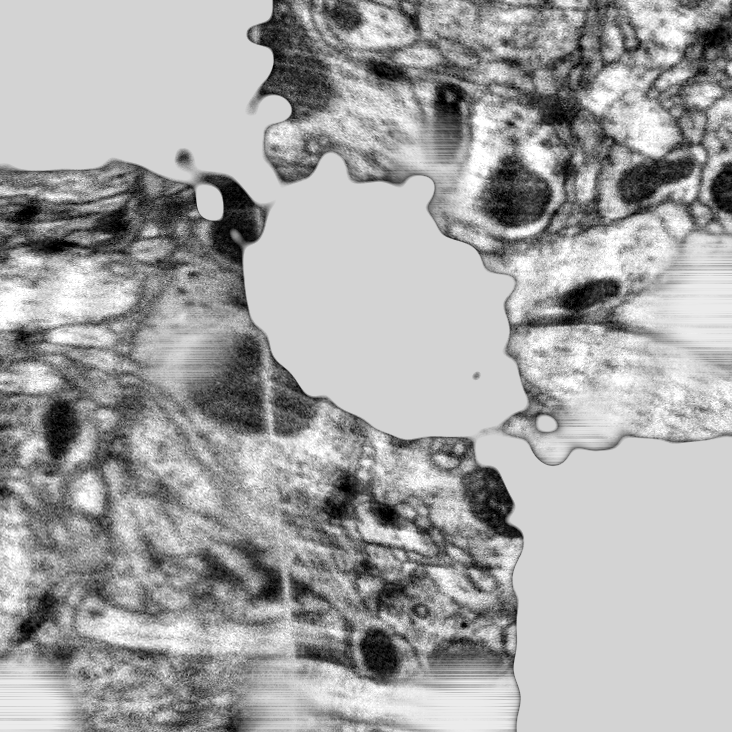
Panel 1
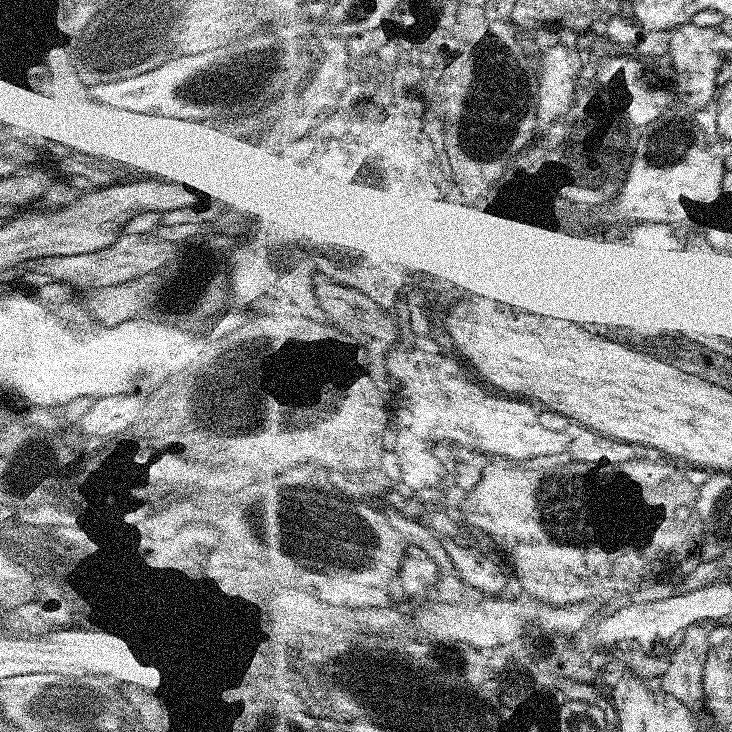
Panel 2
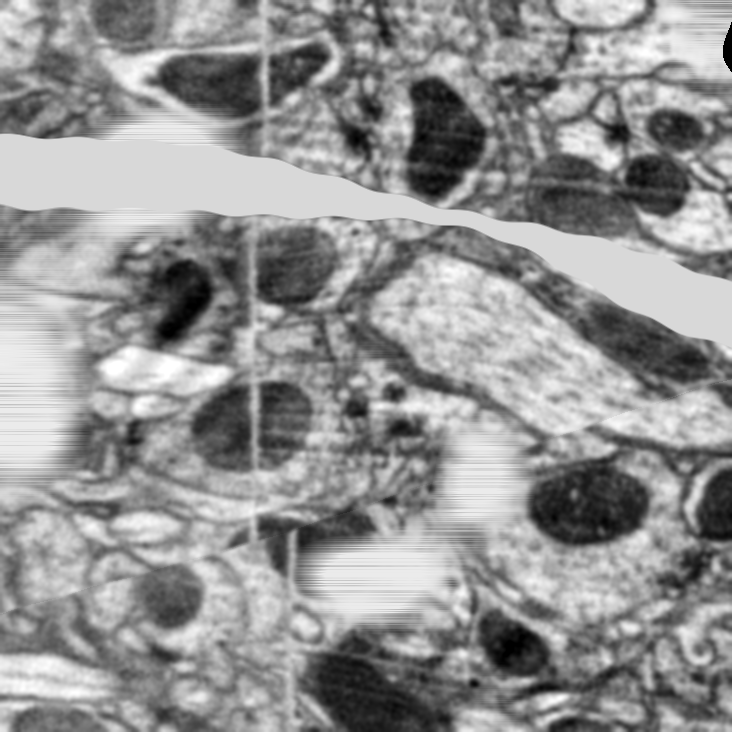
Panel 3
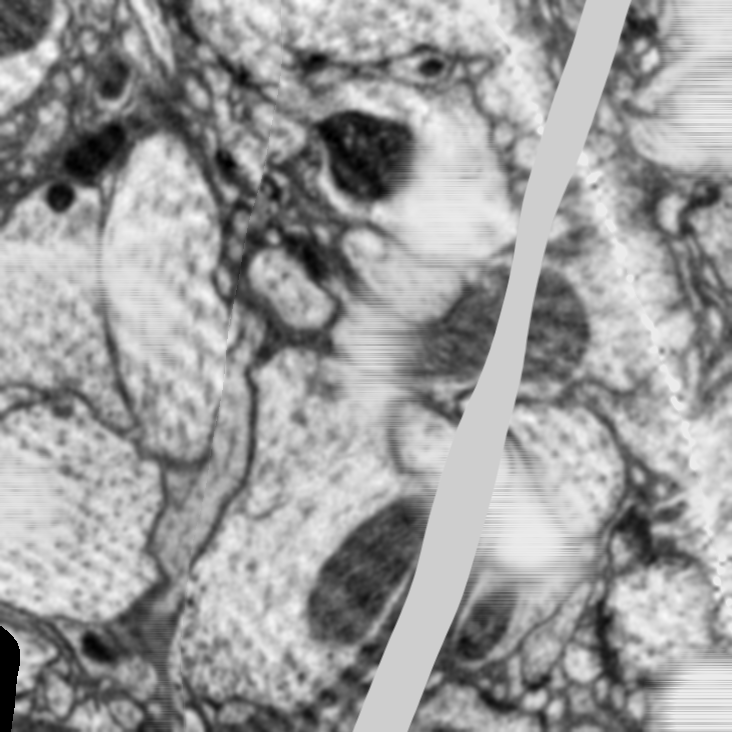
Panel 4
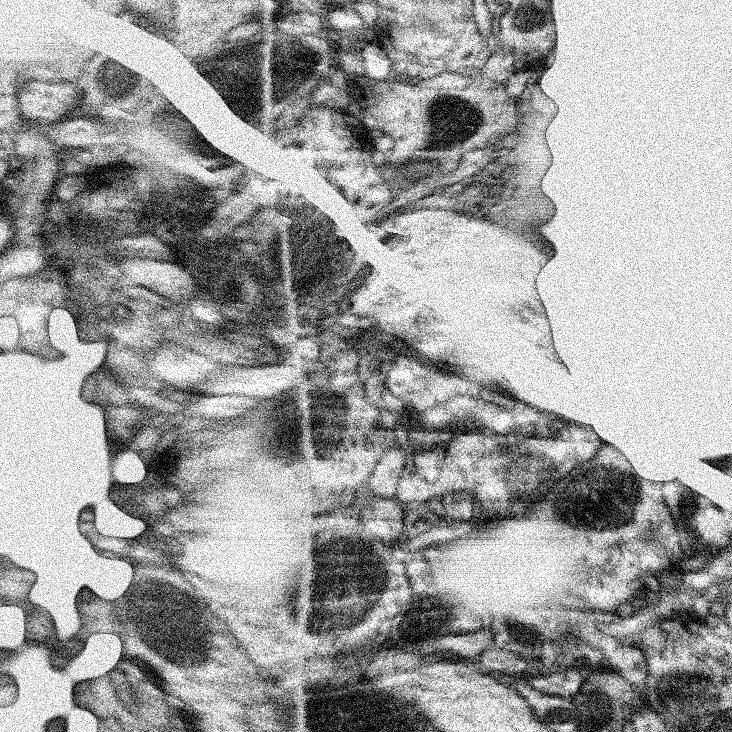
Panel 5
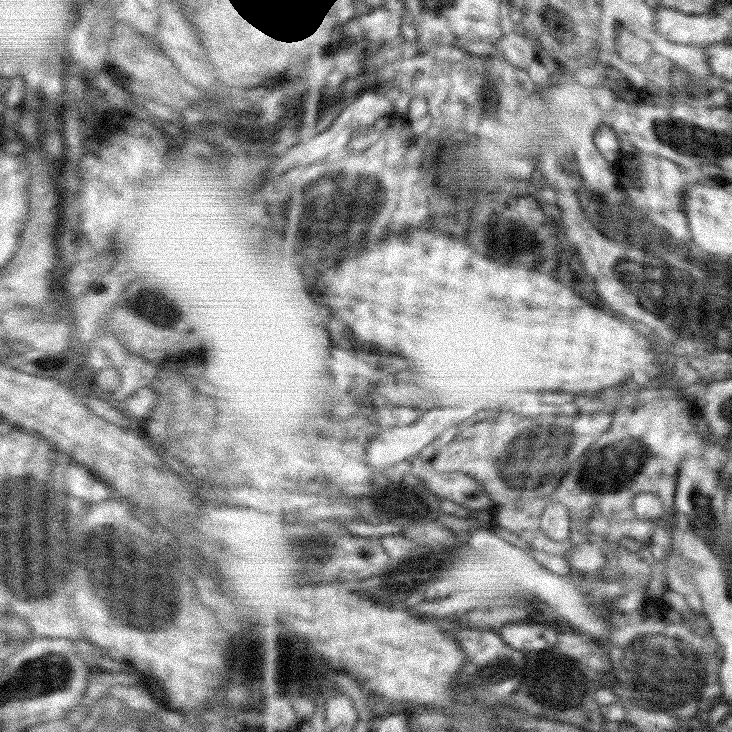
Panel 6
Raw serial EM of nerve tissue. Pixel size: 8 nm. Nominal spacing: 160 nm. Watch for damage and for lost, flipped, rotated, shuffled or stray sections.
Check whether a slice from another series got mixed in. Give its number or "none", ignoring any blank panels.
4

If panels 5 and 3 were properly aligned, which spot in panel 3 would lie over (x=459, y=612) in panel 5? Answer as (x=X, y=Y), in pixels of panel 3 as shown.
(x=440, y=613)

